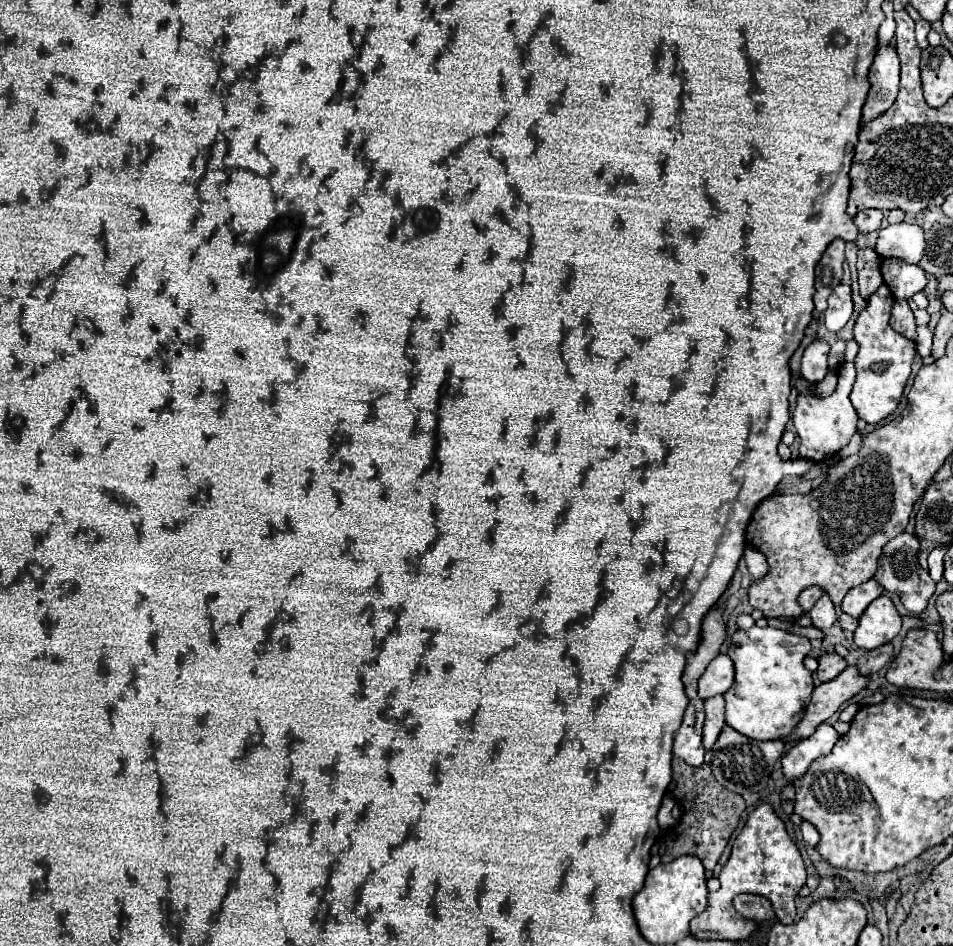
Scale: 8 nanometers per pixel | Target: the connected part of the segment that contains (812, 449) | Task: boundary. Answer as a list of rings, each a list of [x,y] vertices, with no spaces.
[[[846,361],[844,365],[838,367],[838,387],[830,397],[826,399],[820,399],[814,395],[798,397],[798,405],[794,411],[794,427],[800,437],[800,457],[810,461],[824,461],[826,455],[836,453],[848,445],[848,441],[856,433],[856,421],[858,421],[858,415],[848,399],[854,379],[856,379],[854,363]]]

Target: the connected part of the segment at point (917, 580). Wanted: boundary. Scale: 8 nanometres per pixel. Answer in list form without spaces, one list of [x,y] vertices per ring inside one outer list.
[[[900,533],[898,537],[890,539],[884,549],[882,549],[882,555],[878,559],[880,567],[874,575],[874,579],[884,585],[886,591],[892,591],[892,593],[898,593],[902,605],[918,615],[926,609],[932,593],[934,593],[934,587],[936,583],[932,581],[932,577],[928,575],[928,571],[924,571],[920,565],[918,565],[918,559],[916,559],[916,553],[918,553],[918,541],[916,541],[916,535],[910,535],[910,533]]]

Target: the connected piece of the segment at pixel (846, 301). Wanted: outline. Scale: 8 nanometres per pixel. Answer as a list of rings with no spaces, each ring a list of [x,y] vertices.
[[[840,283],[828,297],[828,309],[824,311],[824,325],[828,331],[838,333],[852,315],[852,291],[850,285]]]

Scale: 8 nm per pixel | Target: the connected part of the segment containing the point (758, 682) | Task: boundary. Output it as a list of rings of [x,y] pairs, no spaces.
[[[752,627],[748,631],[736,629],[736,633],[728,637],[726,653],[734,661],[734,685],[724,693],[726,723],[732,729],[740,731],[742,735],[746,735],[750,739],[760,739],[760,741],[780,739],[780,737],[792,733],[792,729],[804,715],[804,707],[808,705],[812,689],[814,689],[812,673],[802,663],[804,657],[810,653],[810,639],[780,631],[780,629],[772,629],[772,627],[766,627],[766,629]]]

